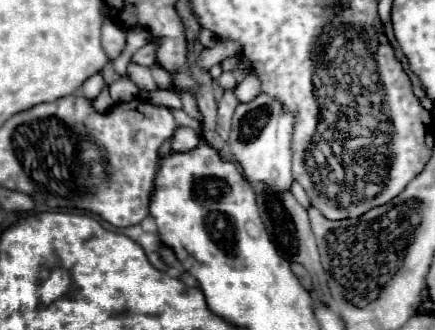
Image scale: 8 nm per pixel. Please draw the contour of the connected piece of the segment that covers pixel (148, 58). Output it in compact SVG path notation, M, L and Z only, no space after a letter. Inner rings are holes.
M149 41L145 47L141 47L133 57L131 57L131 63L137 63L137 65L153 65L155 63L155 45L153 41Z

